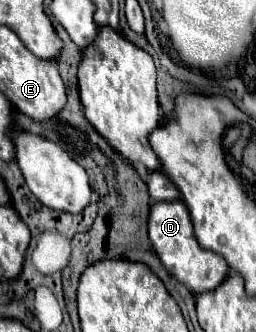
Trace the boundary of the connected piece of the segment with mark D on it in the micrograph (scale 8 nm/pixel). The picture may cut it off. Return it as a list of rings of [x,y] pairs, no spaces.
[[[173,200],[173,202],[155,202],[151,206],[151,216],[149,216],[149,238],[153,244],[155,254],[163,262],[163,266],[177,278],[181,280],[193,294],[201,294],[207,290],[217,288],[225,276],[227,276],[227,262],[213,250],[205,250],[199,246],[193,234],[193,224],[189,210],[183,200]]]

